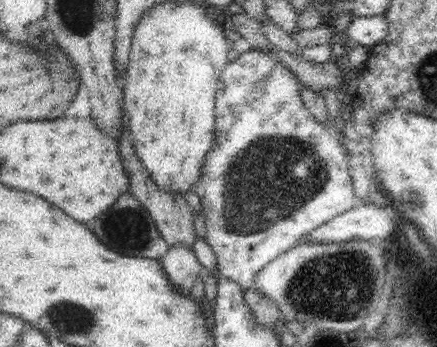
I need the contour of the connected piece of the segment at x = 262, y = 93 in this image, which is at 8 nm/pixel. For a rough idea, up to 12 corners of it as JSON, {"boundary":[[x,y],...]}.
{"boundary":[[259,47],[217,83],[194,189],[217,277],[363,204],[294,71]]}

